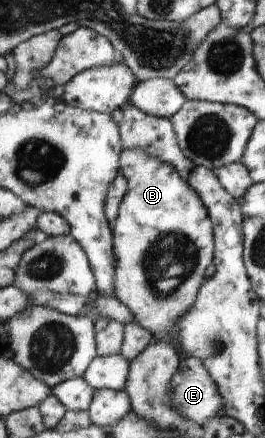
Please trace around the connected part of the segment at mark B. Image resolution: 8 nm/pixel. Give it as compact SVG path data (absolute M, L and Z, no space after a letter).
M123 147L121 153L121 175L126 177L129 187L126 189L125 199L122 200L122 205L118 209L118 217L115 220L113 227L114 238L114 293L119 301L126 305L131 313L134 314L135 321L141 324L144 328L147 328L151 333L153 340L167 340L174 345L177 353L181 358L188 359L188 354L183 354L178 347L178 344L174 341L170 335L172 334L172 327L178 320L182 313L187 313L193 307L195 298L197 297L205 279L205 269L207 265L214 260L214 226L210 220L210 216L207 213L206 206L203 205L202 198L195 193L195 190L179 175L172 165L167 162L162 162L159 158L155 158L149 154L146 154L143 150L133 148L125 149Z

